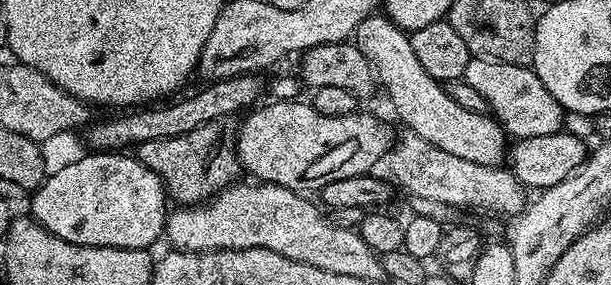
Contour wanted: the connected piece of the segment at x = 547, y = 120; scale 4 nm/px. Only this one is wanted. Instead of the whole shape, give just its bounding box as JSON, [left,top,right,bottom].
[462,57,565,139]

